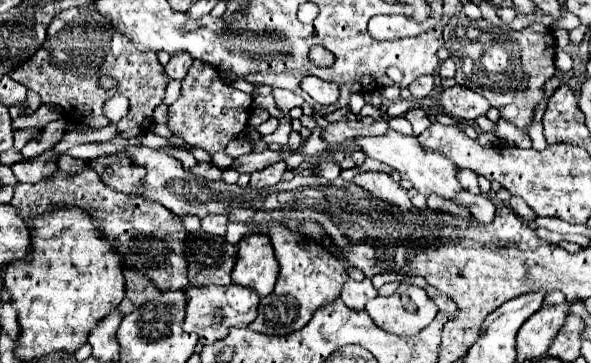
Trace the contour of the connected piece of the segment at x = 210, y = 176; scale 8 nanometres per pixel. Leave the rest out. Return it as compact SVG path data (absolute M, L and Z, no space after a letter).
M197 162L193 168L191 168L193 174L205 178L205 180L221 180L221 170L209 162Z

